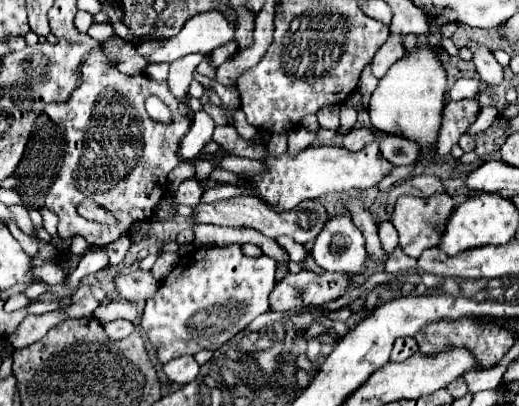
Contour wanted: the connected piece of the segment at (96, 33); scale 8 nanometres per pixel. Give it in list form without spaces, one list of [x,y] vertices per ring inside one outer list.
[[[92,24],[90,30],[88,30],[88,34],[94,40],[98,40],[98,42],[106,42],[106,40],[110,40],[110,38],[116,36],[114,30],[112,30],[112,24]]]

